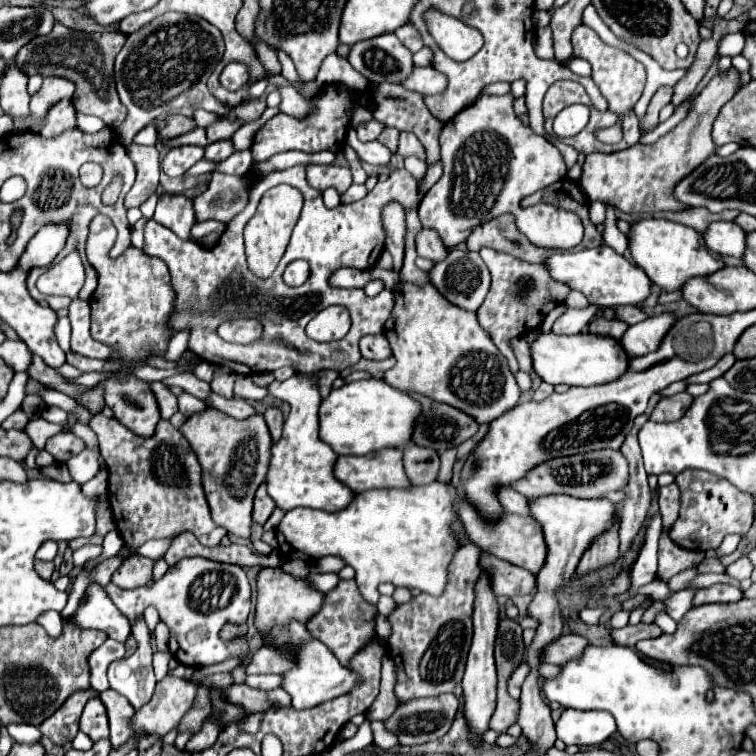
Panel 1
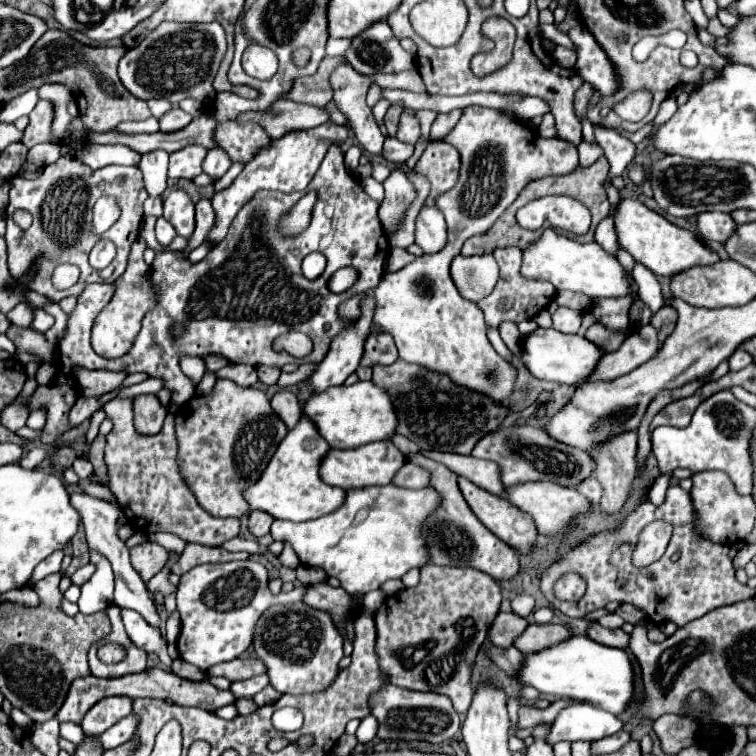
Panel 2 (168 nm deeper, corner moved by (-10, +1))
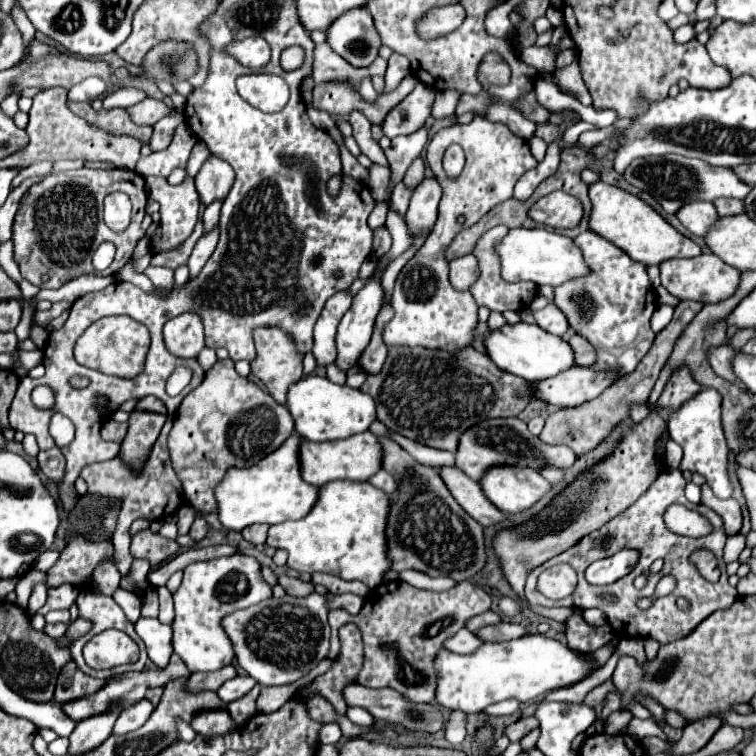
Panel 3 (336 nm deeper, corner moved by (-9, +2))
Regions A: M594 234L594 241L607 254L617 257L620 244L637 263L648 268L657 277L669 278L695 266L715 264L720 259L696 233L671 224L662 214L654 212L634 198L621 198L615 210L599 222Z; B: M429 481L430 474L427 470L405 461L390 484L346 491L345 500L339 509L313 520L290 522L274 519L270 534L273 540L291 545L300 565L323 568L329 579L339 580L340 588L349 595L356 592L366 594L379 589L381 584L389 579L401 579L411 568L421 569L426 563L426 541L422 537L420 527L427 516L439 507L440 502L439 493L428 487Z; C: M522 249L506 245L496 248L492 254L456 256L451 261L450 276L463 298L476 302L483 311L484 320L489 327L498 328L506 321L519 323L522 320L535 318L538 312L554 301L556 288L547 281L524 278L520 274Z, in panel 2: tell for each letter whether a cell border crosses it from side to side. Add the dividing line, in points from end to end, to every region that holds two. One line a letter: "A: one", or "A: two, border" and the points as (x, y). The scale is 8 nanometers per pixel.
A: two, border (610, 215), (615, 230), (618, 244)
B: two, border (390, 483), (408, 488), (427, 487)
C: two, border (492, 252), (492, 256), (498, 266), (498, 279), (492, 289), (476, 302)

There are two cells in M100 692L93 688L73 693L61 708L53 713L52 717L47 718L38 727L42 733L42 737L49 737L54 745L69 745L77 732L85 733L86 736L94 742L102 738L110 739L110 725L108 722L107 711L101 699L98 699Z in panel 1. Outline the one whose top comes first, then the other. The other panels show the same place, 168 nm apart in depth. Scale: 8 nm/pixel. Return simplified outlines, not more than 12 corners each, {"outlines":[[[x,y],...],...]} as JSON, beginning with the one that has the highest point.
{"outlines":[[[93,688],[73,693],[38,727],[54,745],[69,745]],[[101,699],[86,703],[78,725],[94,742],[110,739]]]}

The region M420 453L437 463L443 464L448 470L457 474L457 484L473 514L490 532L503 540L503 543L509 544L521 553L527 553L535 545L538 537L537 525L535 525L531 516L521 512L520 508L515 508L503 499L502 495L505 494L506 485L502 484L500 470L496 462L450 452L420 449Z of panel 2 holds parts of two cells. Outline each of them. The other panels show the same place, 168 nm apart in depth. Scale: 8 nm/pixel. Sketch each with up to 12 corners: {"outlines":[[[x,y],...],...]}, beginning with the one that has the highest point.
{"outlines":[[[420,449],[458,477],[502,497],[496,462],[450,452]],[[465,477],[457,484],[473,514],[521,553],[535,545],[531,516]]]}

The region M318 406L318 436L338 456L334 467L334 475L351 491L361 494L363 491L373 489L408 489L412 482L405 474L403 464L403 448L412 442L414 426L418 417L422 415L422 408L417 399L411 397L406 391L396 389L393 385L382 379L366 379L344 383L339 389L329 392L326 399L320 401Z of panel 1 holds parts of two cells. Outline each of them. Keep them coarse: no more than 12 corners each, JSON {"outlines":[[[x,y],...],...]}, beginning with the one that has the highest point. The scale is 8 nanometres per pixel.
{"outlines":[[[382,379],[344,383],[318,406],[337,456],[405,448],[417,399]],[[403,448],[338,456],[334,475],[356,494],[408,489]]]}

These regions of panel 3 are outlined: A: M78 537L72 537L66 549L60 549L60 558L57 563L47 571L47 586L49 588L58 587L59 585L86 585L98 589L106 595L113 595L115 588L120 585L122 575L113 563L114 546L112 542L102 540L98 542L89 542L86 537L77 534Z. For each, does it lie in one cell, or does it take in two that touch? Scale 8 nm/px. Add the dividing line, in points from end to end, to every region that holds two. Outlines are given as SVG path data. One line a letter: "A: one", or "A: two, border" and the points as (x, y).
A: two, border (112, 560), (104, 558), (93, 569), (90, 576), (90, 584)

